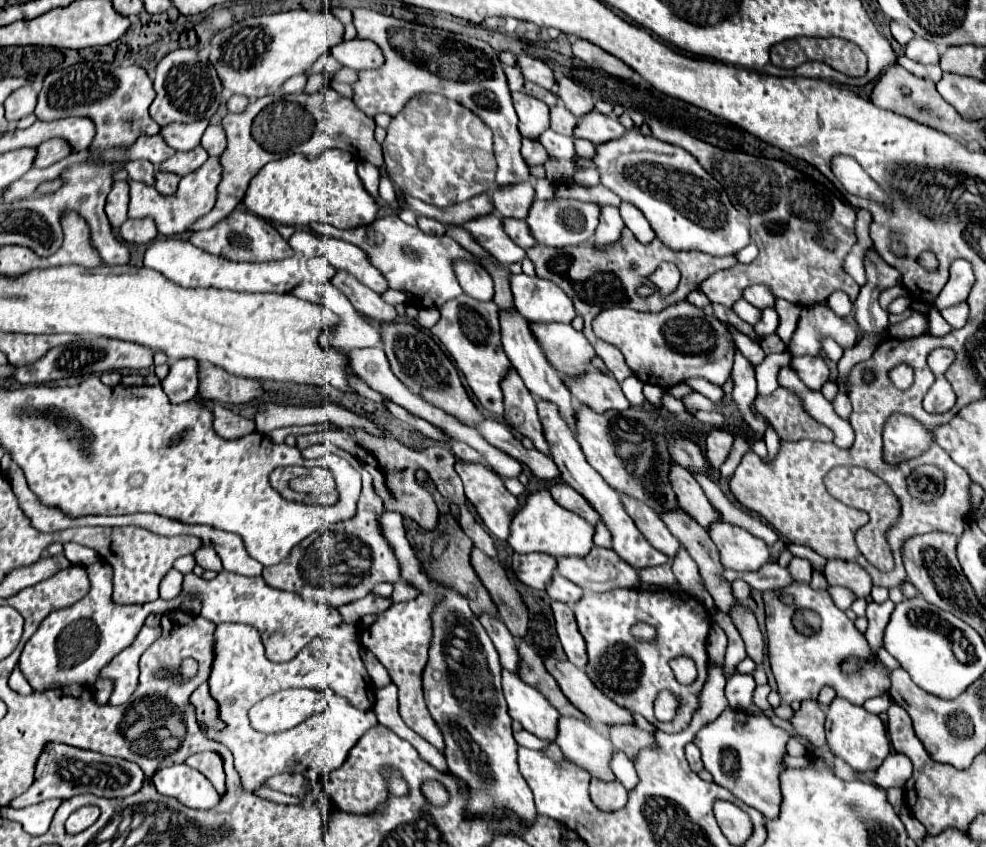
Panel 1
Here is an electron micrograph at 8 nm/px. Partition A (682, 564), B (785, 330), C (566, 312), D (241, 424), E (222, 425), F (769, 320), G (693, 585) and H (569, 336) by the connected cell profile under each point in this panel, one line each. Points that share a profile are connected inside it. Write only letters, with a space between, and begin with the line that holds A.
A G
B
C
D E
F
H

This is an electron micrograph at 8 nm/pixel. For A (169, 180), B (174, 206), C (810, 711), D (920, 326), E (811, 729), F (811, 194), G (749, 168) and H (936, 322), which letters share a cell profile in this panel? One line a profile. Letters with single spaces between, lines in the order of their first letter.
A
B
C E
D
F G
H

